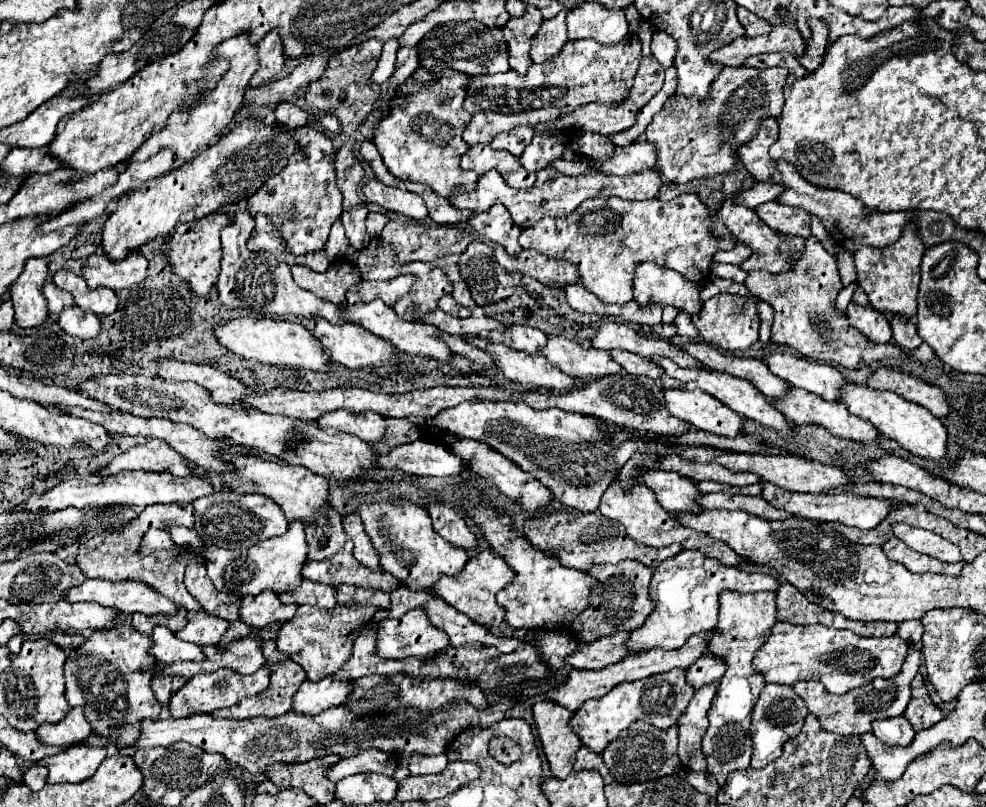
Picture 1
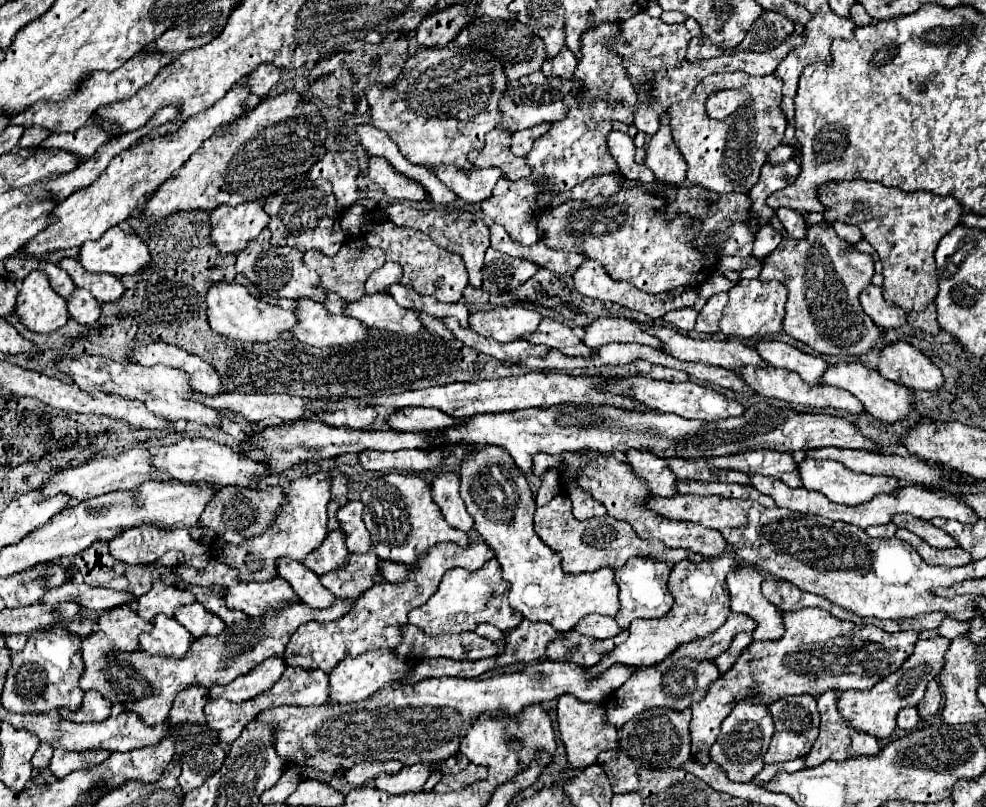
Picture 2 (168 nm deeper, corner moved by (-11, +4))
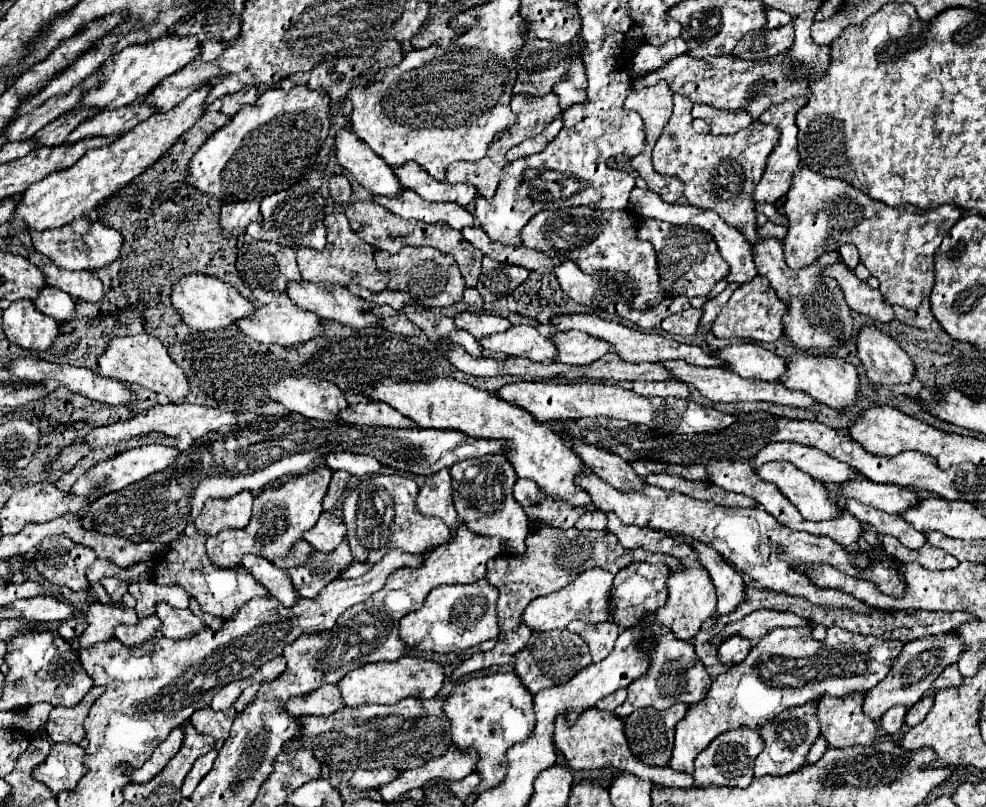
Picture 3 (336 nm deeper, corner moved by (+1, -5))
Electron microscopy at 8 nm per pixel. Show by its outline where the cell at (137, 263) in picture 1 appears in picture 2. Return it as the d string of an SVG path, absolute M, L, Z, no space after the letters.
M120 226L108 230L96 242L84 242L80 248L80 264L84 270L108 272L118 278L144 270L150 260L150 250L142 238L124 232Z

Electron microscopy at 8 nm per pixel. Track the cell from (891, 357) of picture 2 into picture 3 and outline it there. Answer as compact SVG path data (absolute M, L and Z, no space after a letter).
M864 325L856 339L858 357L868 369L868 379L874 385L910 383L914 365L906 351L874 325Z

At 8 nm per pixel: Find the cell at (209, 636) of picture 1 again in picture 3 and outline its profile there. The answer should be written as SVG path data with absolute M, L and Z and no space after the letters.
M168 603L156 605L156 615L160 619L160 633L170 639L182 639L204 627L204 623L190 609L174 609Z

